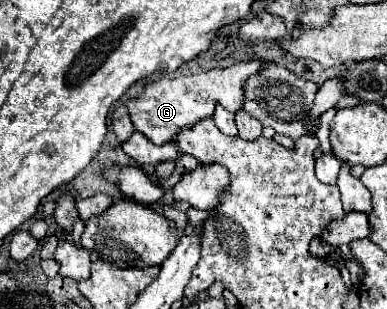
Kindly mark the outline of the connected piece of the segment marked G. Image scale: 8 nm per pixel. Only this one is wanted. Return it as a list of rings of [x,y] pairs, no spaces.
[[[252,59],[246,63],[236,63],[228,69],[210,69],[210,71],[188,75],[188,77],[160,77],[148,83],[142,95],[126,101],[134,129],[144,133],[152,143],[162,145],[162,143],[174,141],[182,127],[194,125],[204,117],[212,117],[216,103],[220,103],[228,111],[238,111],[242,105],[244,81],[250,75],[258,73],[260,65],[262,65],[260,61]]]

